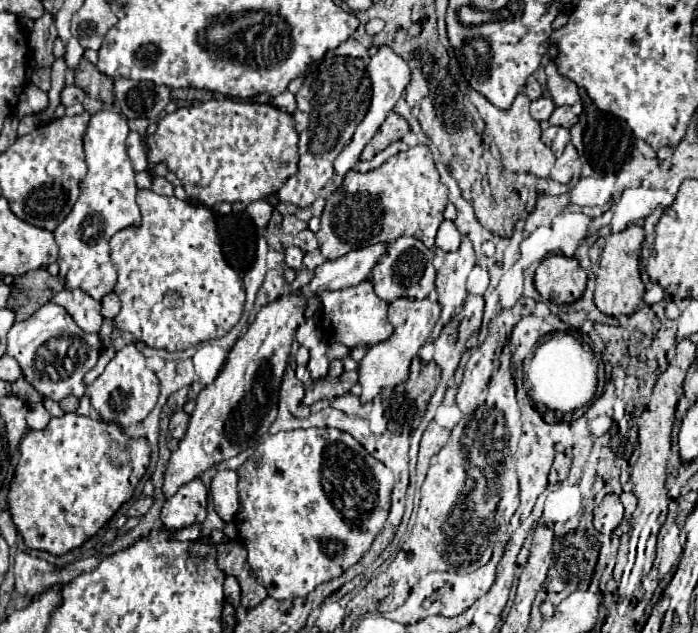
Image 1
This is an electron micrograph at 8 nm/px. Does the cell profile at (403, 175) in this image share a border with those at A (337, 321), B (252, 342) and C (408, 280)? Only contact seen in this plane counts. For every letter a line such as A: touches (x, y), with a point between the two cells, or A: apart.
A: apart
B: touches (356, 249)
C: touches (414, 237)

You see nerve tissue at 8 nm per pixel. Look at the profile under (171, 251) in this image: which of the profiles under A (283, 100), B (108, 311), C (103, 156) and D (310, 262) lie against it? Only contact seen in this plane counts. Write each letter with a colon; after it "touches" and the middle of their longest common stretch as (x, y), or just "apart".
A: apart
B: touches (120, 304)
C: touches (118, 231)
D: apart

